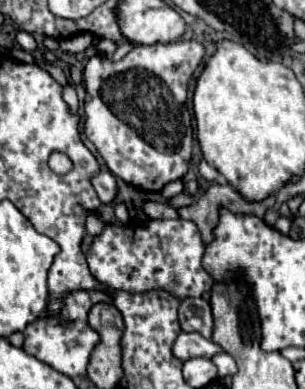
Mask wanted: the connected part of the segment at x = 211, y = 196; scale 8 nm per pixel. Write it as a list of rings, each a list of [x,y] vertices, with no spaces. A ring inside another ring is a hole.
[[[213,184],[193,204],[177,208],[177,212],[179,212],[181,218],[193,220],[199,226],[199,230],[203,234],[203,240],[207,244],[207,242],[211,242],[211,230],[215,228],[215,224],[219,220],[217,210],[219,210],[221,204],[227,206],[229,210],[245,212],[245,214],[259,214],[259,218],[263,218],[265,210],[271,208],[273,202],[275,202],[275,194],[267,196],[265,200],[259,200],[259,202],[249,202],[233,186],[229,186],[229,184],[227,186]]]

